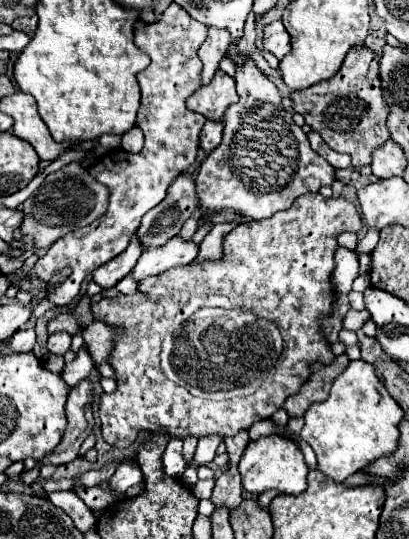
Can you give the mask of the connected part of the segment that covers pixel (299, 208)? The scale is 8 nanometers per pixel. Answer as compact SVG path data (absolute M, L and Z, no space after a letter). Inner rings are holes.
M308 193L298 197L298 201L286 211L278 211L266 221L248 221L244 227L236 227L232 233L228 233L224 237L224 259L202 265L192 263L184 269L170 269L168 273L140 281L138 287L148 295L148 299L142 299L140 295L118 295L114 299L100 299L94 303L92 313L96 319L108 325L122 325L126 329L126 335L116 341L110 359L110 365L116 369L118 387L114 393L104 393L100 399L104 441L114 447L128 447L142 429L158 431L158 427L164 427L172 437L202 437L210 433L228 437L248 429L256 421L272 417L284 405L286 397L296 393L308 379L308 367L312 361L330 363L334 359L324 335L320 333L318 321L330 311L334 301L330 275L334 269L334 249L338 247L336 235L342 231L358 231L360 227L362 219L352 203L342 199L326 199L320 193Z

